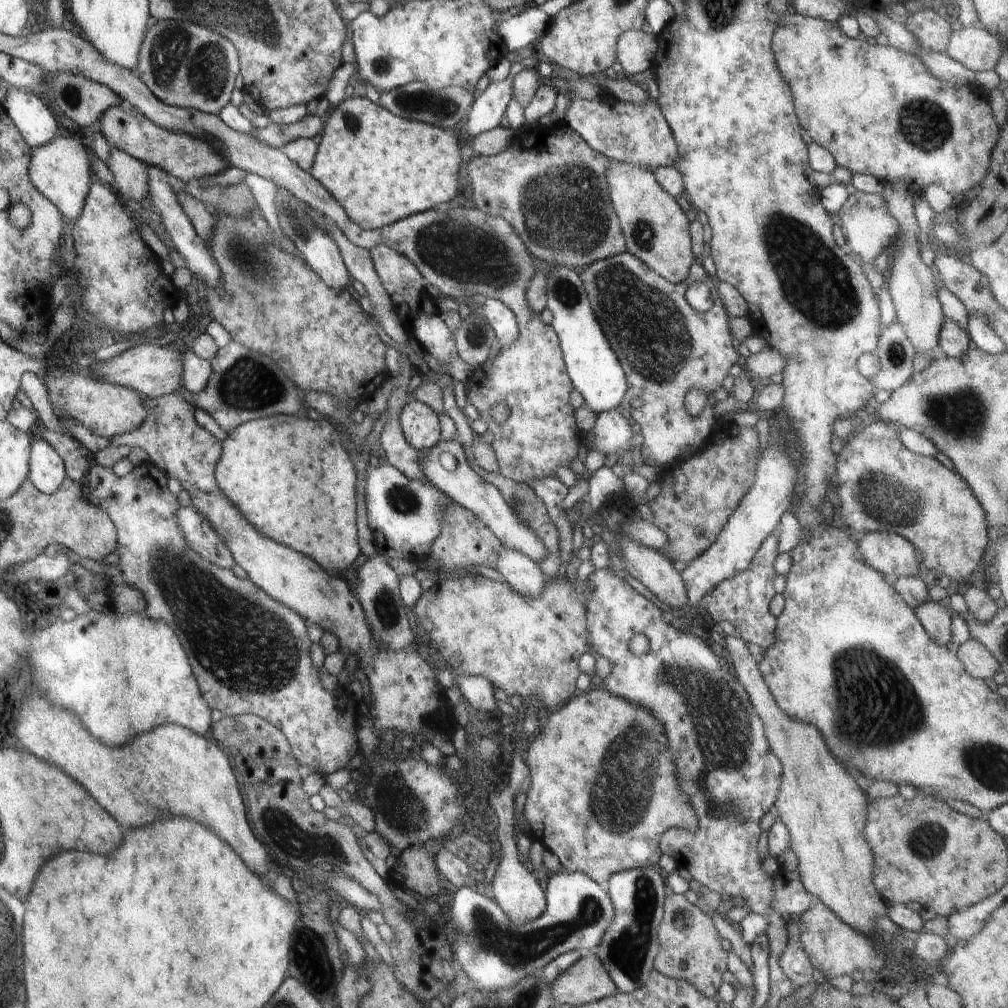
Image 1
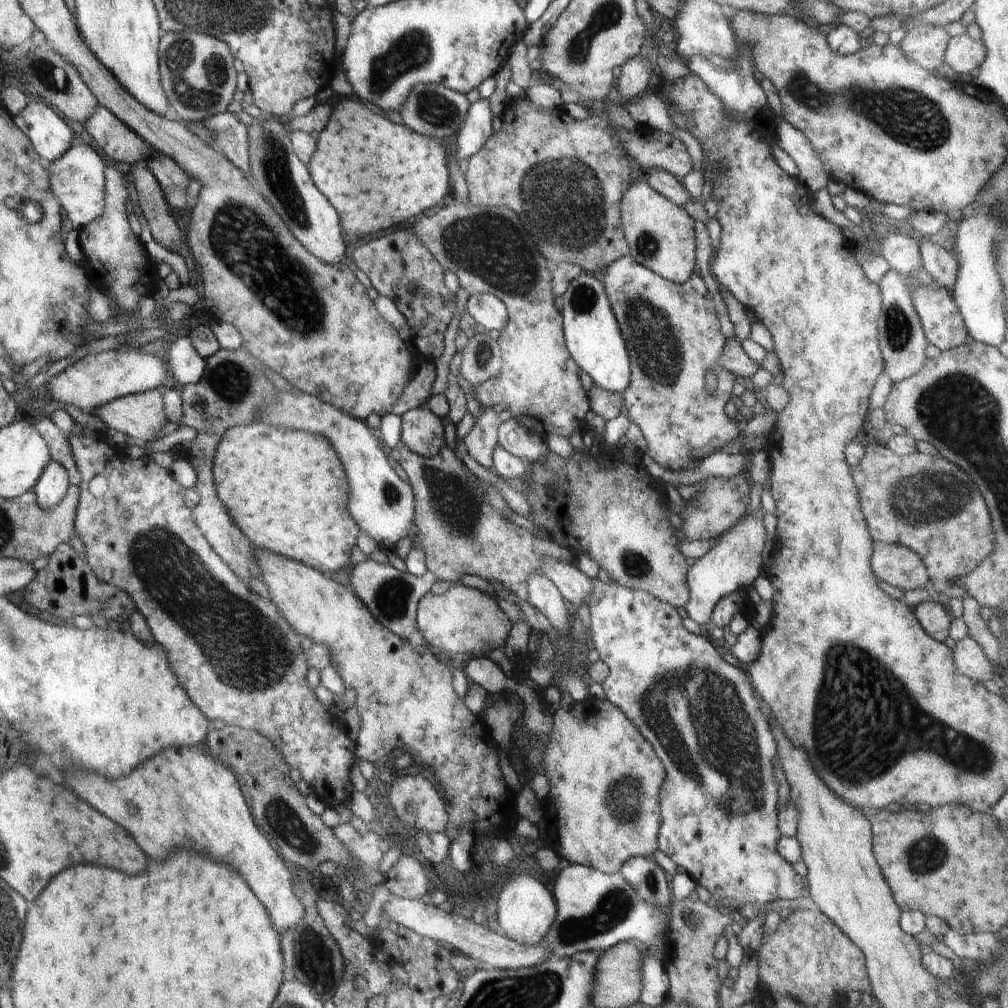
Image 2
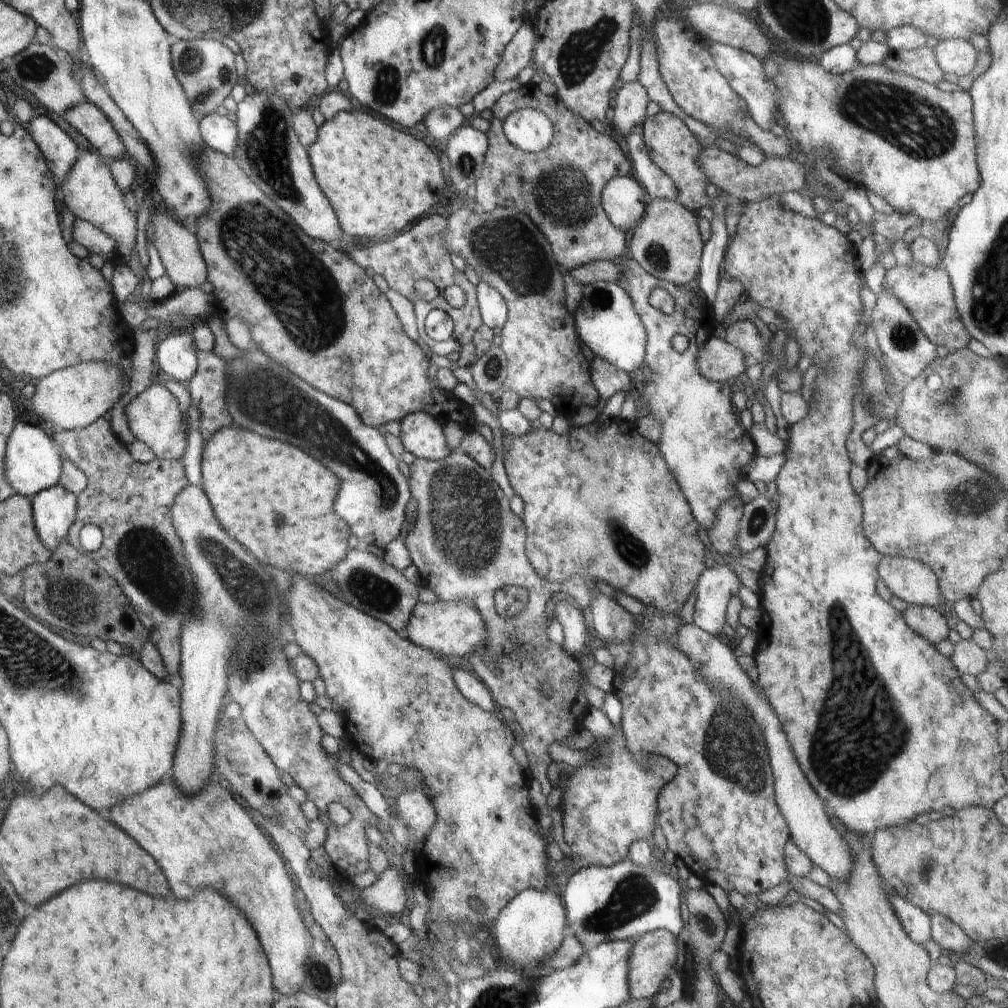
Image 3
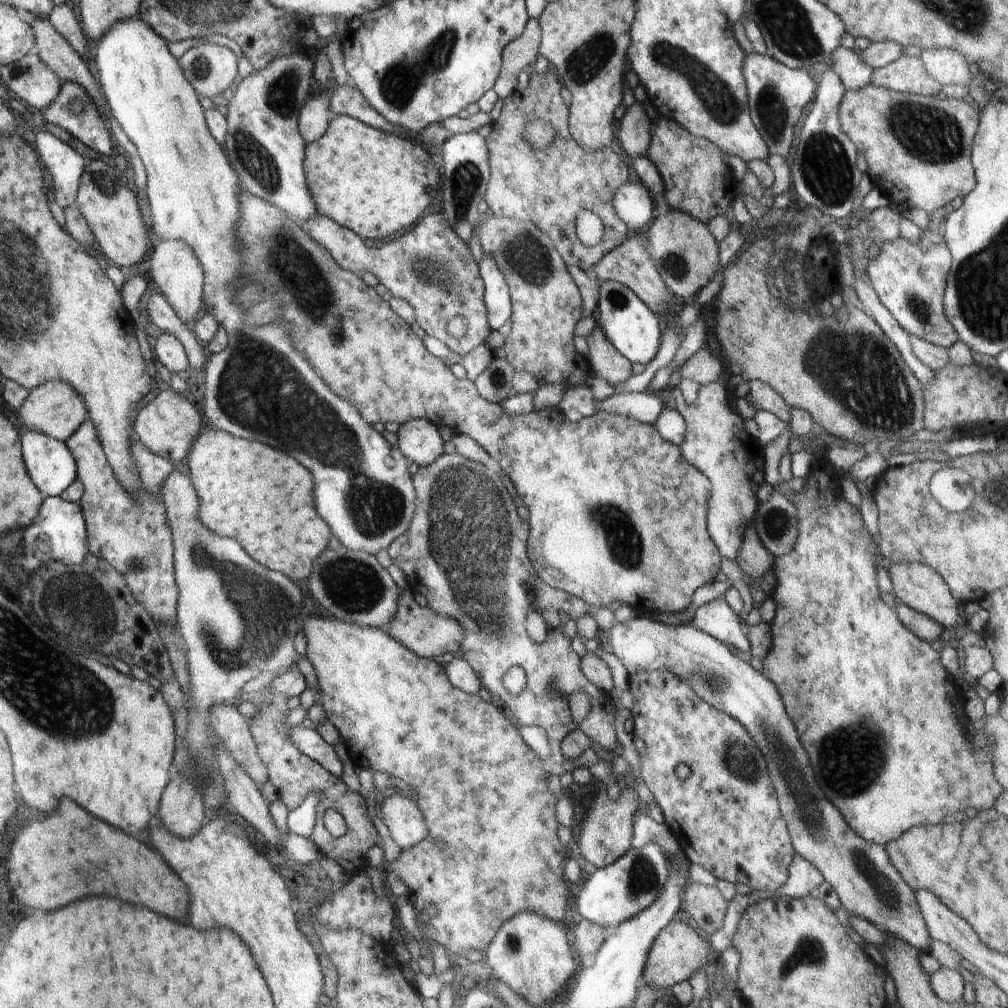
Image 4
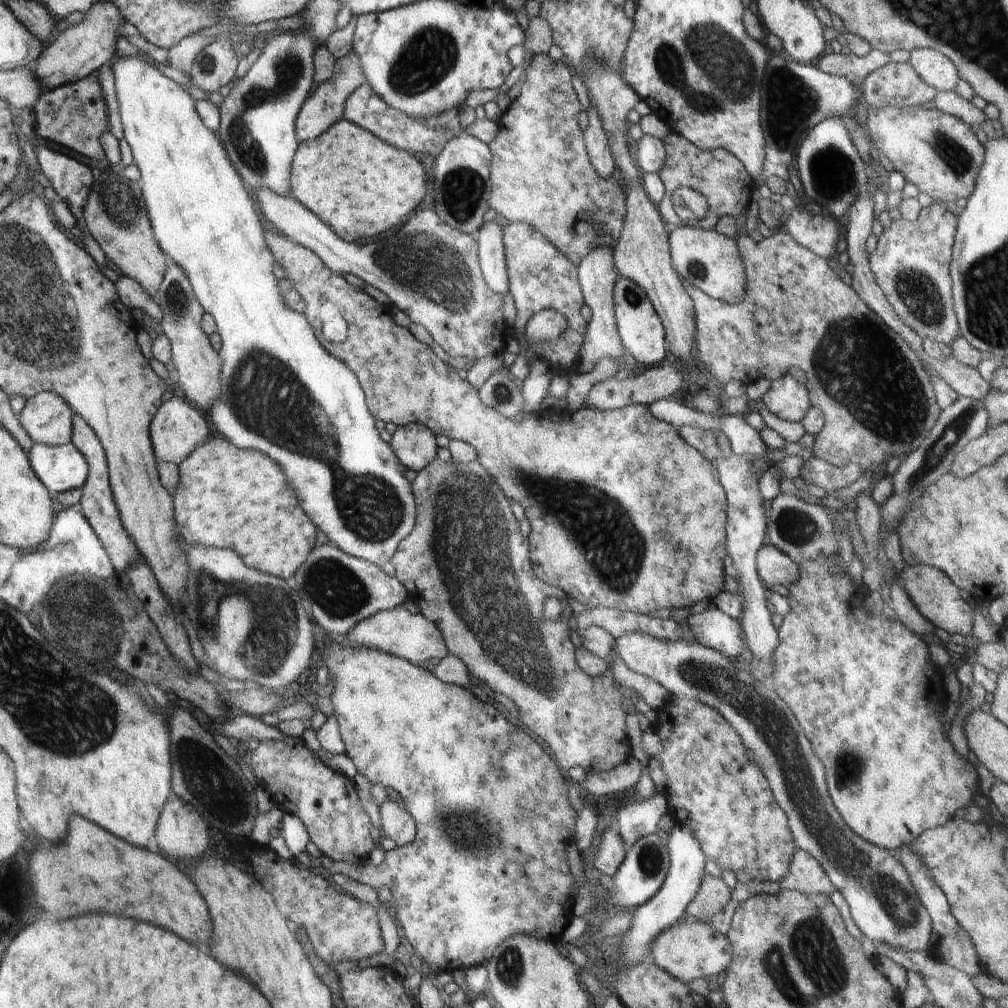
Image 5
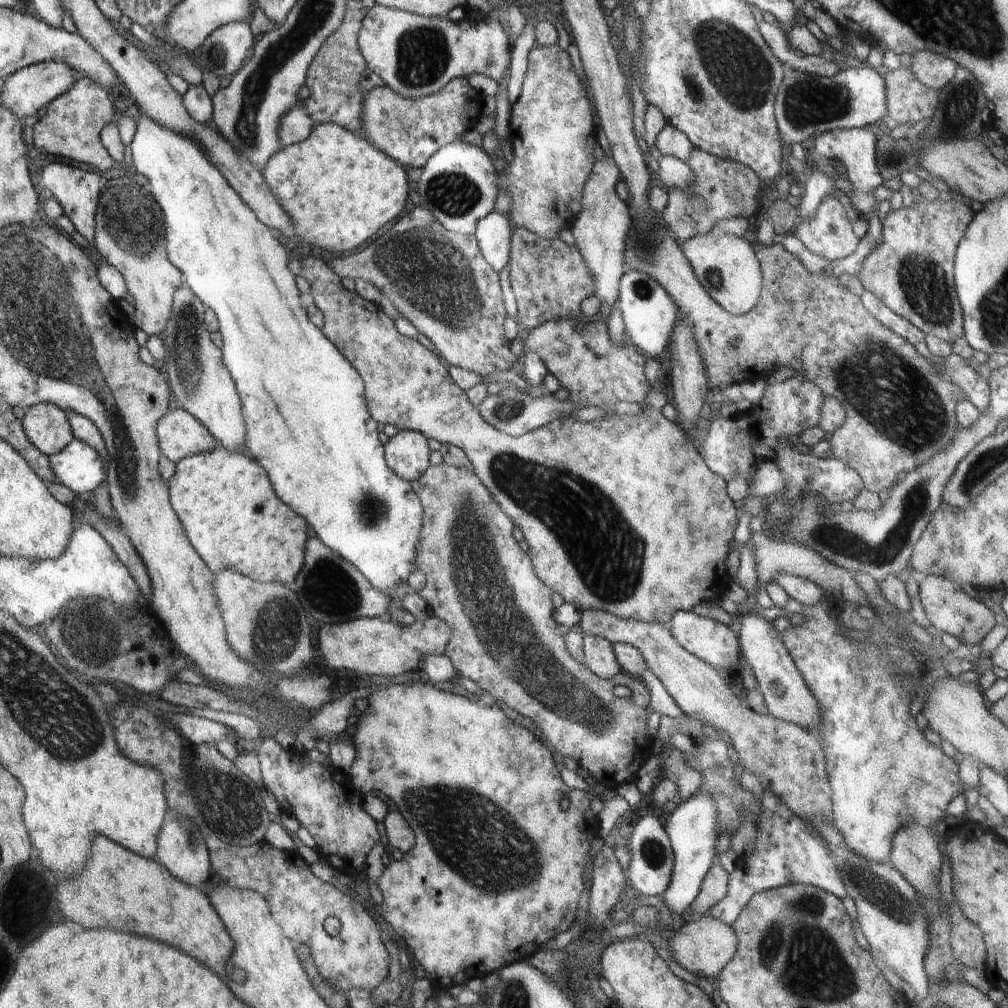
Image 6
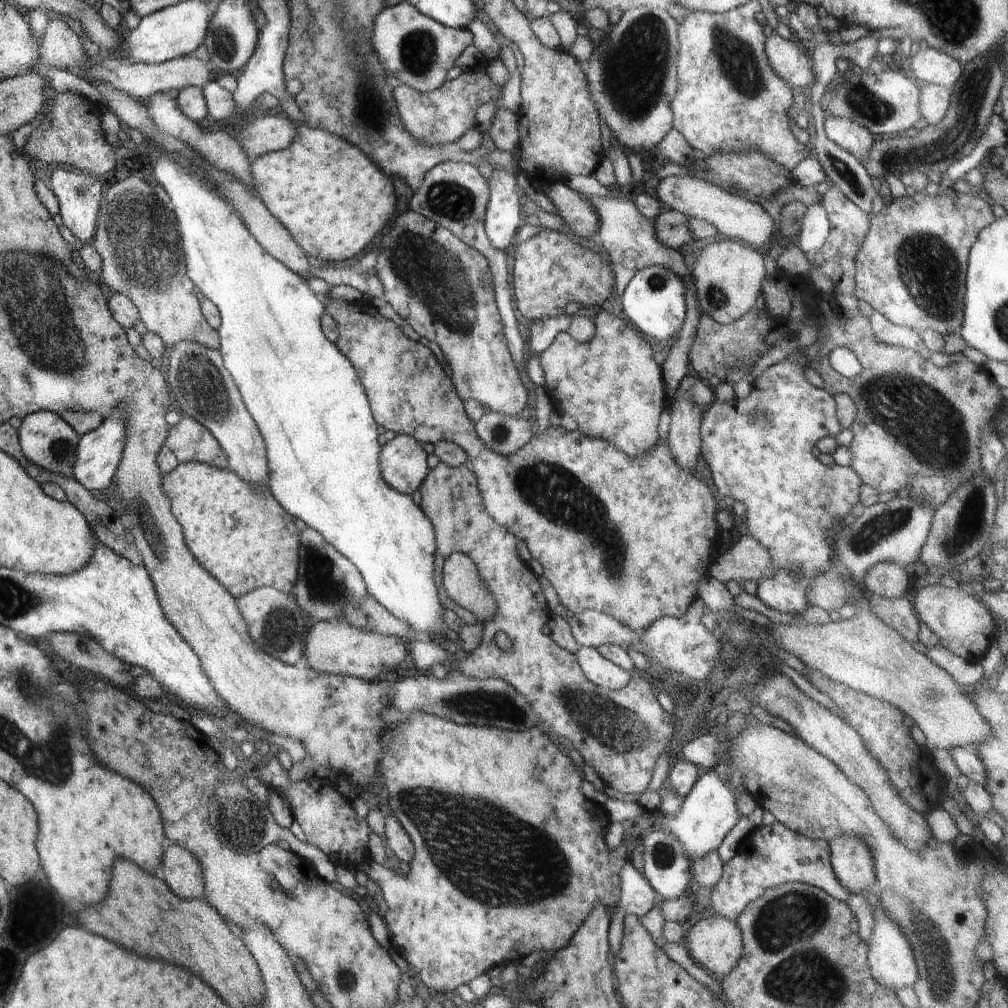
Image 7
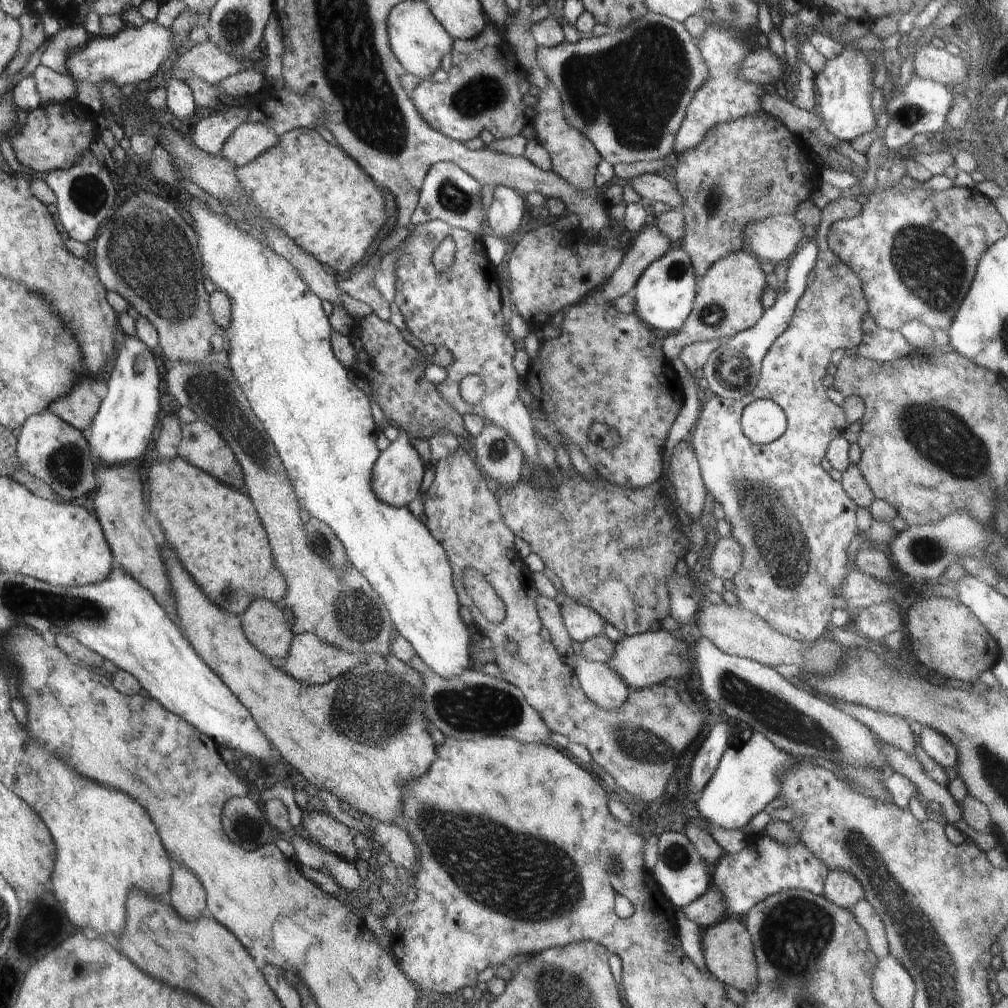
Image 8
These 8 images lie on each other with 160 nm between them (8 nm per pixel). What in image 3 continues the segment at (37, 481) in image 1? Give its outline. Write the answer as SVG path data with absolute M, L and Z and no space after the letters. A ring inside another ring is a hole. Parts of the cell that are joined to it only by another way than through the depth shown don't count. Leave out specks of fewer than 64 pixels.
M58 484L33 496L32 504L34 504L35 528L36 532L38 532L39 540L53 553L63 541L68 541L67 534L71 524L75 521L77 513L77 496Z

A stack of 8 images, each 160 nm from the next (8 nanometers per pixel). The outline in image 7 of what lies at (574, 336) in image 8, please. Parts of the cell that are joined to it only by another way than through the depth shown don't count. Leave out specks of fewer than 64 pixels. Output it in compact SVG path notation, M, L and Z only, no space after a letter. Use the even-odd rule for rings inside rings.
M663 208L653 221L656 240L668 248L680 251L684 244L694 243L693 234L682 213ZM604 315L593 319L594 334L586 342L578 342L568 331L561 332L554 342L539 354L545 383L552 401L552 410L568 414L577 424L577 430L590 438L602 438L616 444L628 456L642 456L658 442L658 420L665 404L663 370L654 361L652 348L640 337L636 329L626 325L623 319Z

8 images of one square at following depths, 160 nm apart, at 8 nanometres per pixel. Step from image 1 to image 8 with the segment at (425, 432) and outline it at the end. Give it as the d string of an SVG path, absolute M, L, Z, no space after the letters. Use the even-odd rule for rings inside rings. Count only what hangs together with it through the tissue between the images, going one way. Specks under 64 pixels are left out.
M400 430L397 440L391 442L390 446L379 454L373 466L372 490L382 502L391 507L408 507L408 504L420 494L419 488L425 471L425 464L409 441L409 436Z

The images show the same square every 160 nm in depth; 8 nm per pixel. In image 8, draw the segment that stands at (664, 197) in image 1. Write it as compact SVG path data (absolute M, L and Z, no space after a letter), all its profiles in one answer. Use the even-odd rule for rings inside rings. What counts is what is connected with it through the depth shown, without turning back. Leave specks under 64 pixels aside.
M749 250L730 253L716 261L698 280L694 306L686 322L661 344L668 360L679 356L684 346L700 341L729 339L752 328L763 315L761 296L766 288L761 261Z

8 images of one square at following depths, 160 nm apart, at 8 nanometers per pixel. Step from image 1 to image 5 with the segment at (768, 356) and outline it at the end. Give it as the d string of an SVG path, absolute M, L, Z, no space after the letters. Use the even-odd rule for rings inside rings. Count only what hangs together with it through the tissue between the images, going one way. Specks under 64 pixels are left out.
M674 364L656 365L647 368L638 375L631 375L625 379L609 378L597 382L589 390L585 400L585 407L588 409L598 409L600 411L619 409L628 405L651 405L660 399L669 399L672 394L676 394L682 386L682 370Z

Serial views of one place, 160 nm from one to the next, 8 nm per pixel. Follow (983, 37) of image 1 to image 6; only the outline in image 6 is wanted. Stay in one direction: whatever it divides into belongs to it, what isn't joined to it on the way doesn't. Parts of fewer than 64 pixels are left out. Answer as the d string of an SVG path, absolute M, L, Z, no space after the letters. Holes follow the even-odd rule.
M934 51L915 52L909 67L910 72L922 84L939 92L954 78L957 68L957 64L951 58Z

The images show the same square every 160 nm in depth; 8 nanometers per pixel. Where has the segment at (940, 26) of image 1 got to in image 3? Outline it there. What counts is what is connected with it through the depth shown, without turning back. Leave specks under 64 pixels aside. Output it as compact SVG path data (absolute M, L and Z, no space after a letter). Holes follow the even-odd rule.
M926 46L919 49L899 50L888 53L882 66L893 71L916 77L931 85L940 84L944 72L936 62L934 49Z

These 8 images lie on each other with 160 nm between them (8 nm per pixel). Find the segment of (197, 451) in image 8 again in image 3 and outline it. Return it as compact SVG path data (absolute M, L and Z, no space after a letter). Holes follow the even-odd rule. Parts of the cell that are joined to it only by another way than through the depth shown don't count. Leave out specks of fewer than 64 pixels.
M152 382L142 393L137 395L126 408L129 428L134 438L142 440L155 454L156 459L178 460L186 452L187 416L182 414L174 395L162 384Z

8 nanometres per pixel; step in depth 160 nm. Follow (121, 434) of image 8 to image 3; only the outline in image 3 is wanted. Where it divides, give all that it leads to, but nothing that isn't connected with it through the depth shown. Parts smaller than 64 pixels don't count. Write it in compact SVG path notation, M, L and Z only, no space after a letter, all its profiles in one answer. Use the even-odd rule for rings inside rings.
M28 423L16 424L7 442L7 477L16 494L32 498L58 485L62 479L63 462L62 452L51 432L44 427L28 426Z

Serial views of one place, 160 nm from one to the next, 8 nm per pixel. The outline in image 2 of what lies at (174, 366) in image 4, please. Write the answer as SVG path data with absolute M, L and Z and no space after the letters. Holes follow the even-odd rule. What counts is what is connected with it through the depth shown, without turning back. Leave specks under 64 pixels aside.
M180 337L172 344L165 344L161 351L179 387L194 384L202 378L205 359L195 351L190 337Z

